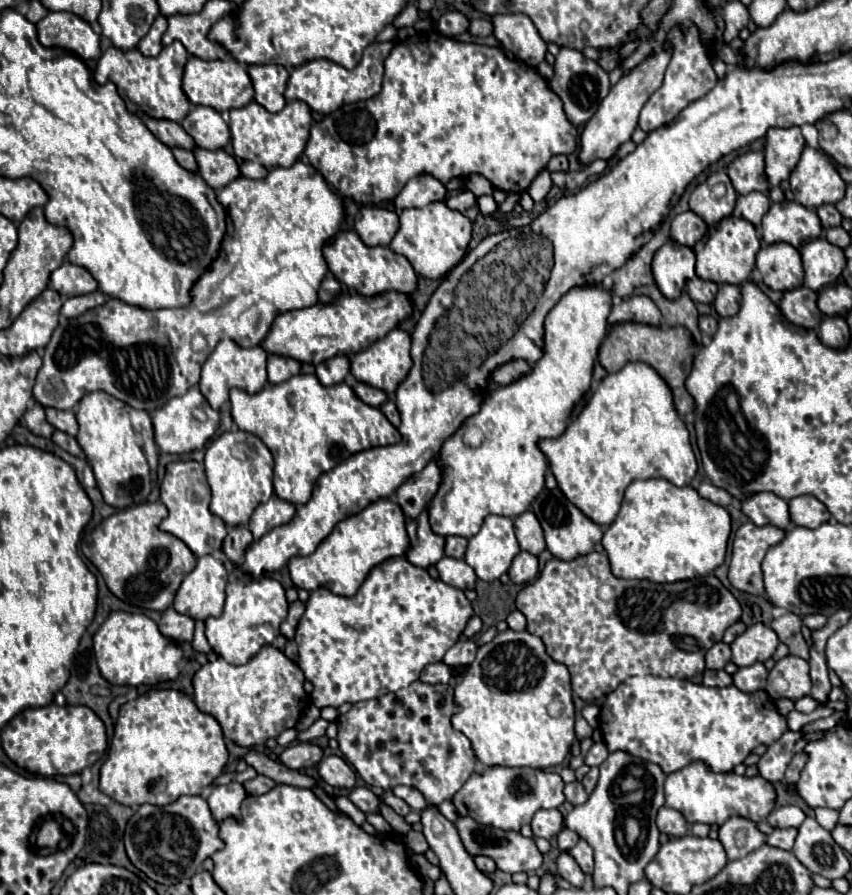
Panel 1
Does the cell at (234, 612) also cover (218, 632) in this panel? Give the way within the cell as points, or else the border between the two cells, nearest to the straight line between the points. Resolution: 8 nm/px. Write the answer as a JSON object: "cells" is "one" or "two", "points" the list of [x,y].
{"cells":"one","points":[[225,623]]}

